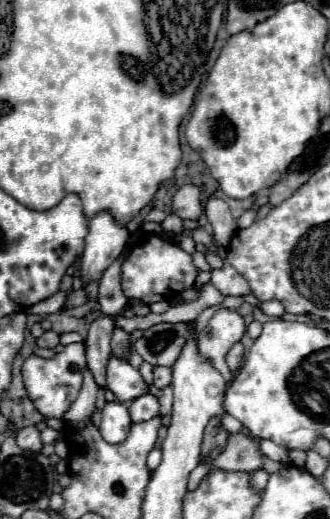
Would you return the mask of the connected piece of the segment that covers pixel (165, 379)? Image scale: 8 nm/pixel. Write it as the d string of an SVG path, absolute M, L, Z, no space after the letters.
M155 367L153 375L155 375L153 385L159 389L165 389L171 383L171 369L169 367Z

